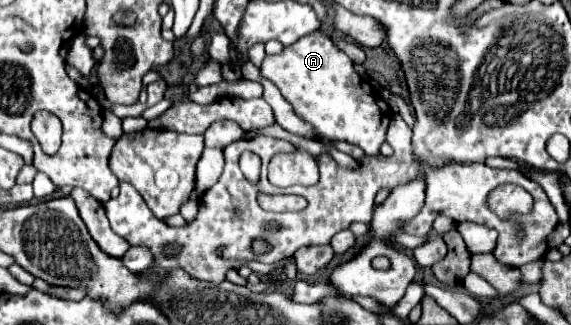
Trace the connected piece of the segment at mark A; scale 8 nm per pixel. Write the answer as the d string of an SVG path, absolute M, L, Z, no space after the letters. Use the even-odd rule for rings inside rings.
M314 31L294 45L284 47L280 55L266 55L260 71L280 89L294 113L314 127L318 137L360 145L366 155L379 154L390 123L390 107L380 93L354 71L350 57L340 51L328 35Z

